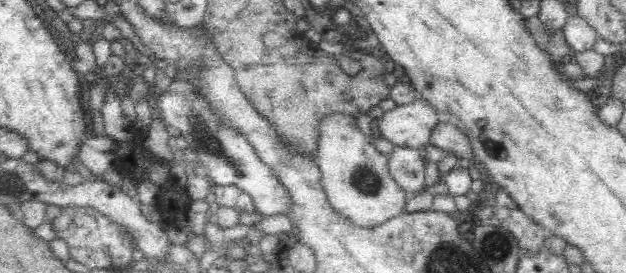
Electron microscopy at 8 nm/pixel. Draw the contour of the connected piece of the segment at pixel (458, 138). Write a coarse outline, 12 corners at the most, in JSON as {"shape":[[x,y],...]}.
{"shape":[[442,119],[430,143],[460,159],[472,160],[469,139]]}

